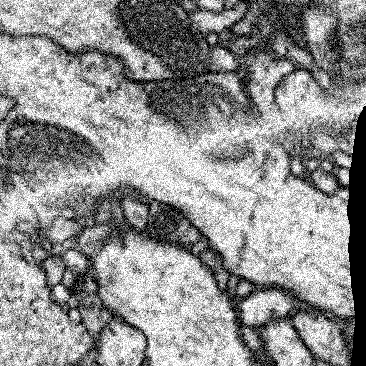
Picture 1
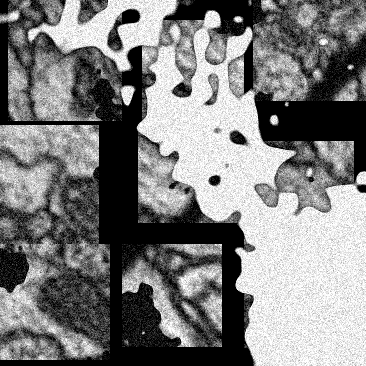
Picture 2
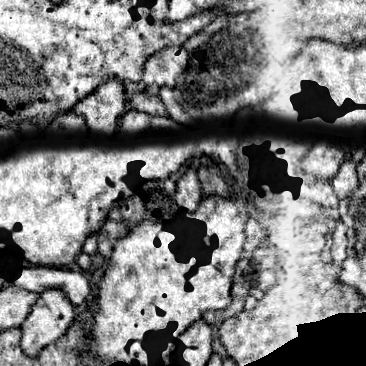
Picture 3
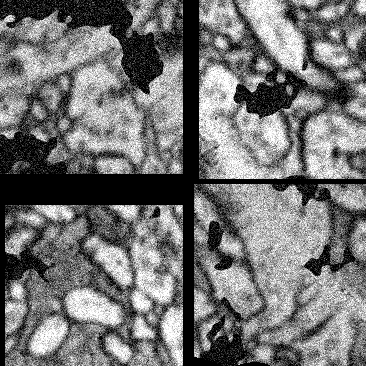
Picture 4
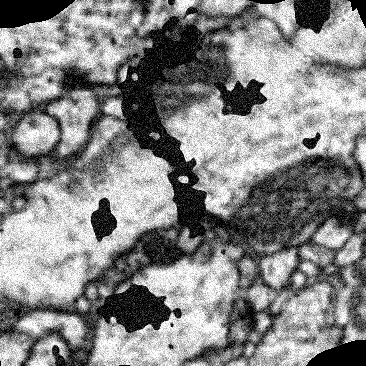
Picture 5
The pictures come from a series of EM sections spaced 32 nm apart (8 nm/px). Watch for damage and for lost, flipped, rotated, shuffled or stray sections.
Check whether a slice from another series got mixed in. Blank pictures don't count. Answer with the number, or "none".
4

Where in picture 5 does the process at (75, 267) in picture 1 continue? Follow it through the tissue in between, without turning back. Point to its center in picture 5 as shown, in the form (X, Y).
(258, 296)

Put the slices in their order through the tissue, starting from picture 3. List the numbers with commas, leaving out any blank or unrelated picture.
3, 5, 2, 1

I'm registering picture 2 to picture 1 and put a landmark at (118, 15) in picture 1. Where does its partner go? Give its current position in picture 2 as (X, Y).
(45, 298)

